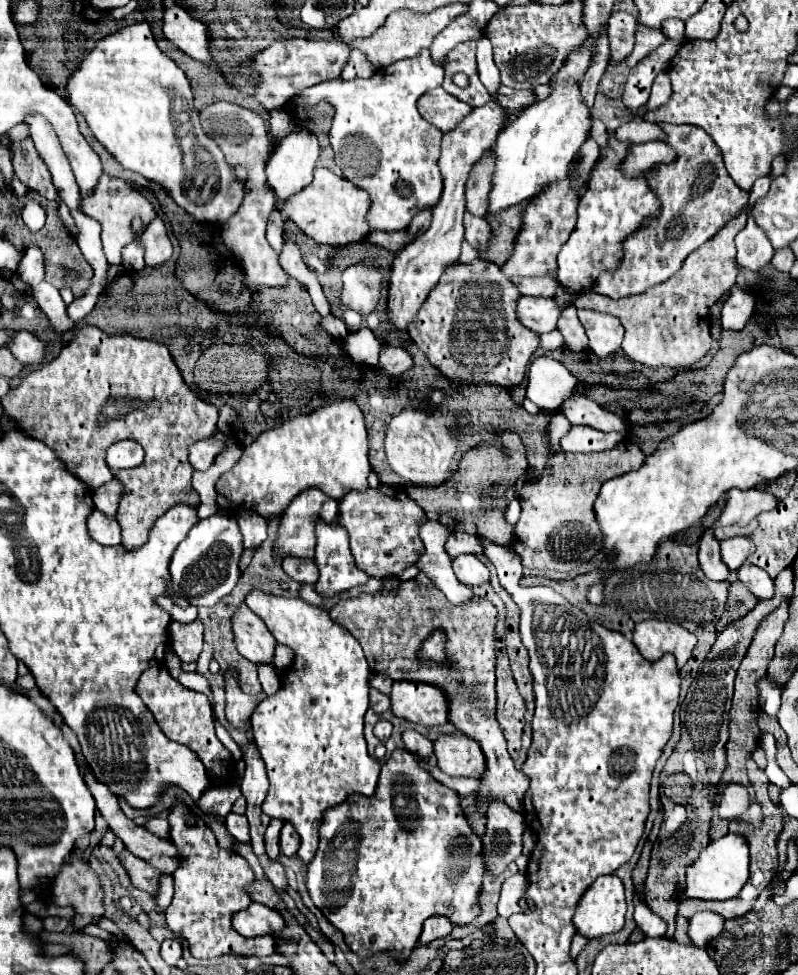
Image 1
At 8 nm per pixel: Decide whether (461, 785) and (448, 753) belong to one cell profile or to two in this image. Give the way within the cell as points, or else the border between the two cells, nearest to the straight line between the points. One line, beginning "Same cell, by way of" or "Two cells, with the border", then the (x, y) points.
Two cells, with the border (433, 759), (437, 763), (438, 768), (440, 768), (448, 776), (479, 779)

